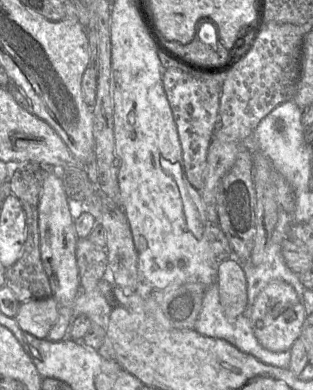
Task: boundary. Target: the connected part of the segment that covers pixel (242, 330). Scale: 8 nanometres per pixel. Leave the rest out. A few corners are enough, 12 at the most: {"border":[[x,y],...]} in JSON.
{"border":[[216,281],[206,288],[195,330],[265,364],[289,367],[291,351],[265,349],[249,316],[225,316]]}

